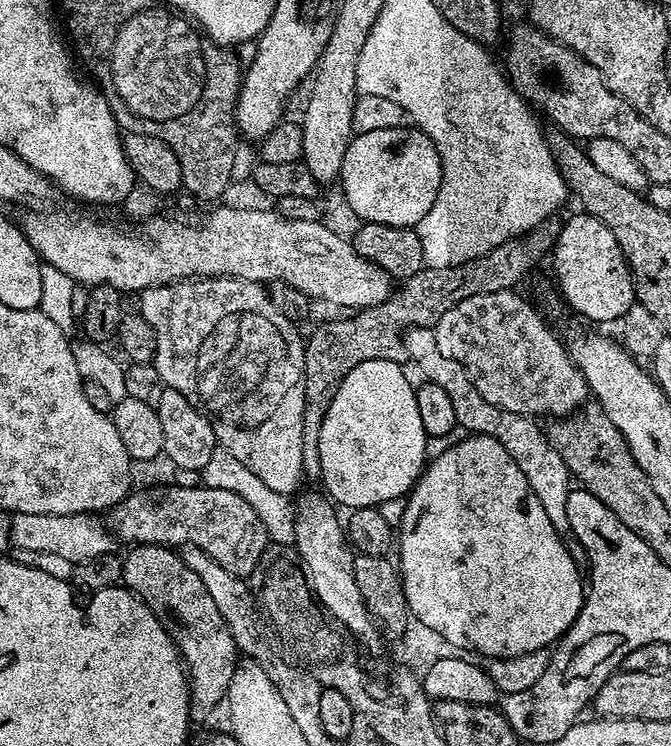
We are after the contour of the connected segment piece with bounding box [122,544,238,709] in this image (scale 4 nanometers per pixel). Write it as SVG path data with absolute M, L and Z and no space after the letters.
M137 544L129 547L127 551L128 557L125 555L122 560L123 587L130 592L135 592L144 601L144 605L163 622L165 630L172 635L172 641L180 651L180 659L183 660L188 674L188 687L192 693L193 705L197 709L216 708L219 704L221 707L228 695L230 678L234 678L238 651L222 614L218 612L218 607L210 596L210 591L203 585L202 578L194 570L190 570L183 561L181 553L171 547L162 544Z

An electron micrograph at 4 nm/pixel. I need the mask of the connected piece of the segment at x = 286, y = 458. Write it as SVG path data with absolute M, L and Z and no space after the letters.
M209 276L207 278L189 278L187 280L178 280L174 284L160 284L157 288L145 288L143 292L139 293L138 310L146 318L146 322L150 322L150 326L156 335L156 359L154 361L158 374L162 378L164 387L178 390L178 394L182 394L192 403L198 411L212 423L212 429L216 435L216 443L219 447L224 448L230 454L234 454L234 458L238 458L238 462L242 462L242 466L246 466L246 470L254 470L254 474L258 474L258 478L262 478L262 482L266 482L266 486L270 486L270 490L278 490L278 494L291 497L292 491L299 486L300 480L305 479L304 467L302 466L302 434L304 433L304 345L305 341L300 340L300 332L293 321L282 318L282 314L278 314L278 309L274 306L274 302L270 302L268 297L268 289L263 283L255 280L236 280L232 276Z

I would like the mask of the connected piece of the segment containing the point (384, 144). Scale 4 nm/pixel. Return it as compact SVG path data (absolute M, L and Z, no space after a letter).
M401 126L390 130L370 130L353 135L348 142L346 158L342 158L339 187L344 187L344 200L348 208L357 216L357 221L365 224L381 224L382 226L402 226L415 228L434 206L434 198L438 198L438 186L443 182L442 166L438 158L438 150L434 142L419 128Z

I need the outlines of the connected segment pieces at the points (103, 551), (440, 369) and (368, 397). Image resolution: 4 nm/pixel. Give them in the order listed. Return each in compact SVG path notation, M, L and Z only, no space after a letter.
M11 513L10 538L12 548L18 550L34 550L45 554L58 554L62 558L70 558L72 565L86 562L90 558L107 556L115 553L118 541L103 523L95 524L88 514L78 516L59 516L58 514L22 514Z
M410 328L403 335L404 345L408 351L408 360L416 363L420 367L420 372L425 381L429 384L442 386L446 390L446 395L450 398L450 403L454 406L454 418L457 425L463 428L465 433L478 436L489 436L502 446L518 462L518 470L526 474L526 482L530 482L530 490L538 494L538 502L546 510L546 518L556 528L557 532L564 534L569 531L568 519L566 518L566 502L570 491L570 473L566 462L554 450L554 446L548 440L545 429L539 428L537 421L531 416L514 414L510 410L502 410L494 406L494 402L488 402L482 398L468 375L468 371L461 366L454 358L442 354L436 345L436 334L432 328Z
M389 360L354 366L342 378L342 386L338 386L338 394L322 418L318 480L324 483L328 499L341 509L379 508L382 502L407 497L426 467L424 451L430 437L422 430L416 390L404 370Z

